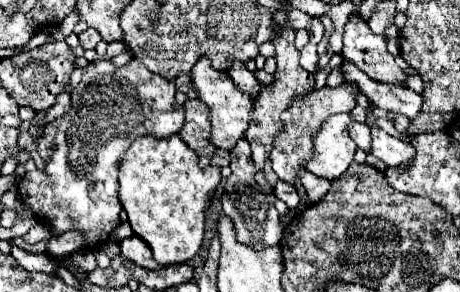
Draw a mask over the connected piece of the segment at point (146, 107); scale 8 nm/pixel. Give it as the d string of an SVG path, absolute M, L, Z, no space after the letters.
M132 58L132 60L130 60L126 66L122 66L122 68L116 68L110 60L90 62L90 66L86 68L86 72L84 72L80 84L74 86L74 90L72 90L72 94L70 94L70 98L72 98L72 108L70 108L62 118L58 118L58 120L54 120L52 124L48 124L46 130L44 130L44 136L38 140L38 154L40 154L42 160L46 162L46 172L34 170L34 172L26 172L26 174L24 174L24 178L22 178L20 184L18 184L18 194L20 194L22 204L28 206L28 208L34 212L34 216L36 216L38 220L48 222L58 234L64 234L66 230L78 230L78 232L82 232L82 234L86 236L86 240L88 240L88 244L86 244L88 250L96 250L98 246L102 246L104 240L110 238L110 232L120 224L118 214L120 214L120 210L122 210L122 204L120 204L120 200L118 200L118 166L120 166L120 160L122 160L124 152L126 152L128 146L132 144L132 140L136 140L138 136L146 136L146 134L166 138L166 136L172 136L172 134L180 132L180 128L184 126L184 108L176 104L174 94L176 94L174 84L170 84L168 80L162 80L162 76L150 72L150 70L148 70L142 62L138 62L136 58Z

